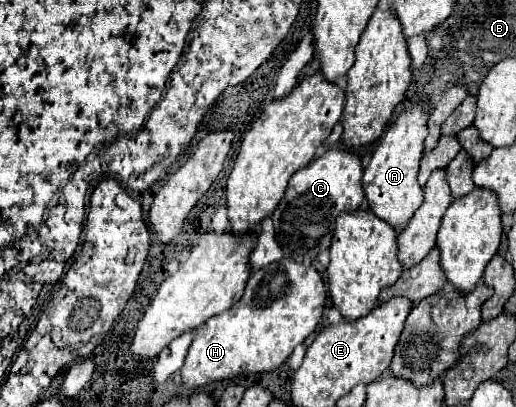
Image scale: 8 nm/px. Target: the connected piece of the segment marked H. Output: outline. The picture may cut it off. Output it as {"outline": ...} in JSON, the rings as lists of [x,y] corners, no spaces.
{"outline":[[[281,259],[255,271],[243,297],[197,329],[181,369],[185,389],[197,391],[213,381],[277,369],[293,353],[295,345],[303,343],[315,331],[325,299],[325,283],[313,267]]]}

